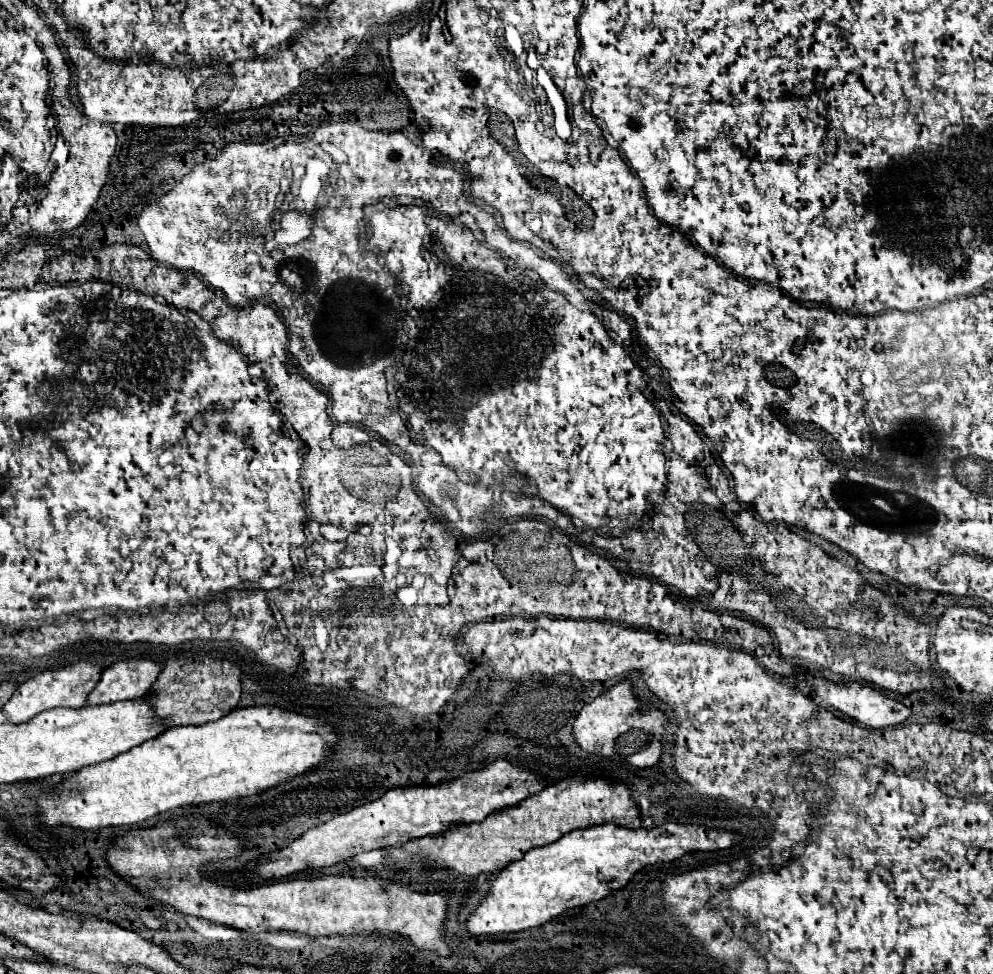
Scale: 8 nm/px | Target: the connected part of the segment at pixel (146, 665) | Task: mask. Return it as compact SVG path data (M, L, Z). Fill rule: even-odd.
M145 658L119 660L103 672L99 684L89 694L87 704L111 704L117 700L141 698L151 690L161 668L161 662Z

